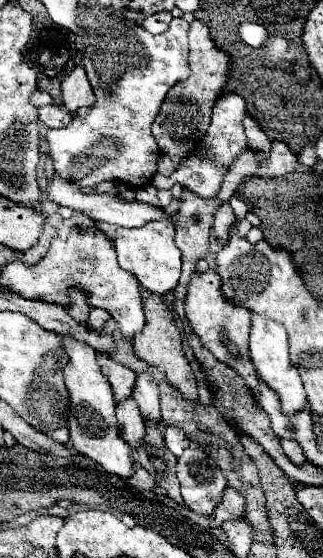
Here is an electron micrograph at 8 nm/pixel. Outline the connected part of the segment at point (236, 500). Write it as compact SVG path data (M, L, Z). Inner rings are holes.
M226 488L226 492L222 492L222 502L214 508L212 512L212 520L216 526L220 526L226 520L236 520L244 516L244 498L240 496L240 492Z

